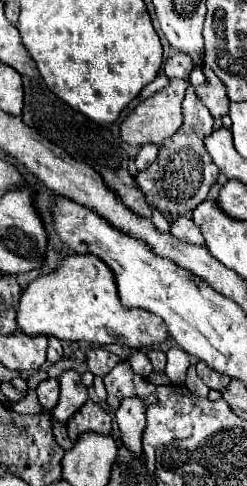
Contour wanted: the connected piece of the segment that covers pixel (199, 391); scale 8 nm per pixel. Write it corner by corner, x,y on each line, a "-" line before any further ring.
190,365
190,369
188,369
188,375
186,375
186,385
196,393
196,395
200,395
200,397
208,397
208,387
202,383
202,379
196,375
196,369
194,369
194,365

